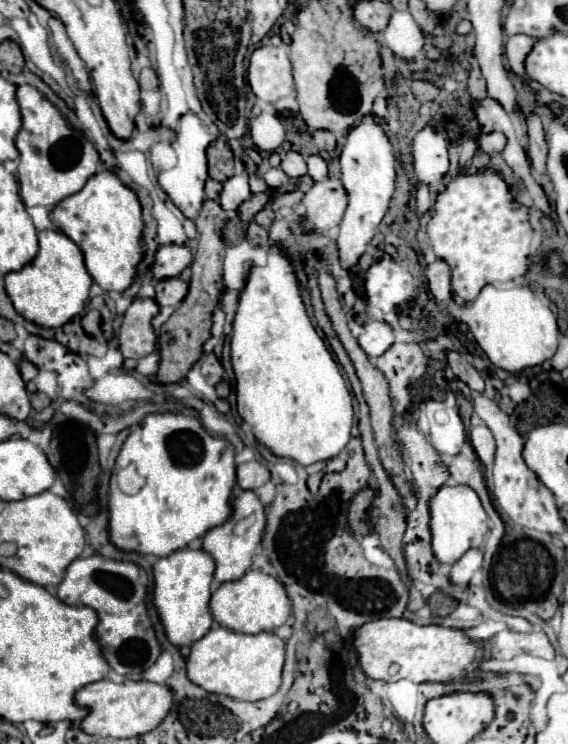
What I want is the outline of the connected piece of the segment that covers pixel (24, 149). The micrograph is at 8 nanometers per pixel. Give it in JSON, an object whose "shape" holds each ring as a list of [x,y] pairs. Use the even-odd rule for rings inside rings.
{"shape":[[[31,85],[17,87],[17,103],[21,111],[21,129],[15,139],[19,151],[19,195],[25,207],[53,207],[65,197],[77,193],[97,171],[99,155],[83,133],[71,129],[61,113]]]}

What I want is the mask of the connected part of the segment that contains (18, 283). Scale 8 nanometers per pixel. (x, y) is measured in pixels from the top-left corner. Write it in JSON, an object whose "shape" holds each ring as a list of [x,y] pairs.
{"shape":[[[45,229],[39,233],[39,253],[21,271],[5,275],[5,291],[13,301],[13,307],[27,321],[41,327],[61,327],[77,317],[85,301],[89,299],[89,287],[93,283],[85,269],[83,253],[79,247],[61,231]]]}

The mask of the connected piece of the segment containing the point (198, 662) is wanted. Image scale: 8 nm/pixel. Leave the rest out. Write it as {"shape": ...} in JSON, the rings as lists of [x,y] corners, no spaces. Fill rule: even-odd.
{"shape":[[[215,625],[205,637],[191,645],[187,657],[187,677],[201,689],[229,695],[241,701],[259,701],[277,693],[285,661],[285,641],[273,633],[243,635]]]}

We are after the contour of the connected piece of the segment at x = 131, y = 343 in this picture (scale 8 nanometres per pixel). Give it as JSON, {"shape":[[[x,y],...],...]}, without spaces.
{"shape":[[[135,299],[123,315],[119,329],[119,351],[125,359],[141,359],[155,351],[157,335],[151,319],[159,313],[153,299]]]}

